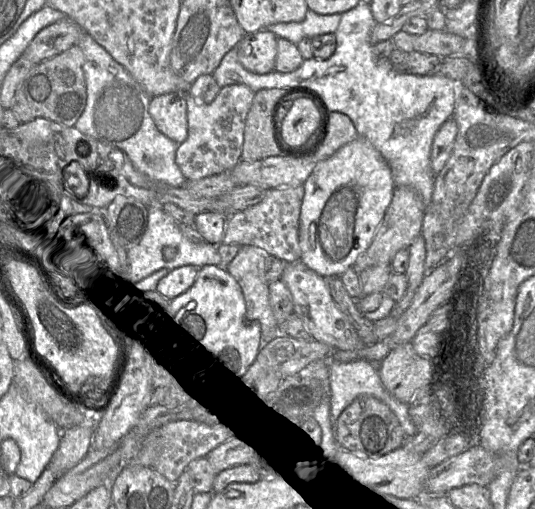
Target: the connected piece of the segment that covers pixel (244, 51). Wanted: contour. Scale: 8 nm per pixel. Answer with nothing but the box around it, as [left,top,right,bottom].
[237,31,278,74]

